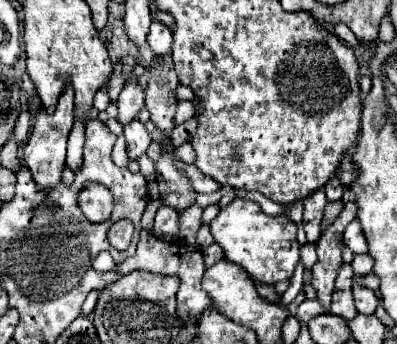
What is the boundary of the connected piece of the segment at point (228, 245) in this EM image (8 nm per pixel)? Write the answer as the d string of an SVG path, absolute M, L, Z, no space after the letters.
M236 197L228 207L220 209L220 213L208 223L214 241L224 249L224 257L236 265L240 265L256 283L278 283L282 279L290 279L294 267L300 259L298 241L296 241L296 223L290 215L266 215L256 201L246 197Z

